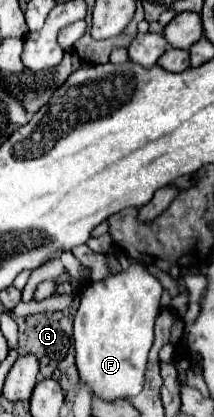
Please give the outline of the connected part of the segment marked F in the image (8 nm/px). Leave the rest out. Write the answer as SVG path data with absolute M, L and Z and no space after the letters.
M130 265L126 271L110 275L102 281L94 281L88 289L84 289L78 313L74 317L74 345L78 375L90 387L92 395L104 401L116 401L132 399L142 391L148 351L154 343L154 321L160 311L162 291L162 283L140 265Z

